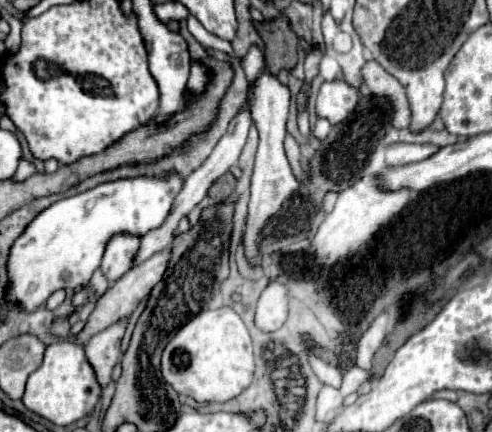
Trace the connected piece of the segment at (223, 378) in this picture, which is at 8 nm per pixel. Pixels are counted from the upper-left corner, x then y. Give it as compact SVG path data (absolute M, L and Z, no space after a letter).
M232 307L206 309L186 323L162 353L162 375L178 393L204 403L238 397L254 375L254 355L248 329Z

